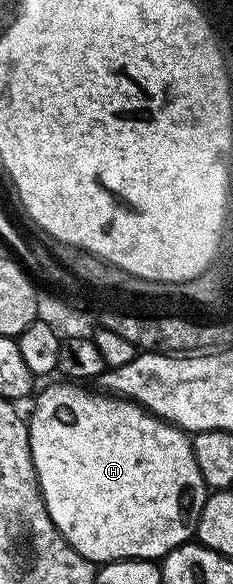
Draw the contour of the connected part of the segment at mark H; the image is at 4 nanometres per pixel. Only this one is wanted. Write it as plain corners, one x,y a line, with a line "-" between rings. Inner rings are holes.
61,379
58,382
58,385
49,385
41,394
39,394
40,392
36,394
37,402
33,405
33,414
28,414
27,424
33,466
37,472
37,482
41,488
45,506
55,527
67,539
67,543
71,547
75,547
75,551
79,551
79,555
83,555
94,563
130,559
163,559
171,550
186,544
197,532
197,524
207,496
207,486
199,471
199,463
195,463
195,451
190,434
186,430
178,429
176,425
164,421
162,417
150,413
135,401
126,401
124,397
115,397
104,391
98,391
96,388
74,383
69,379

